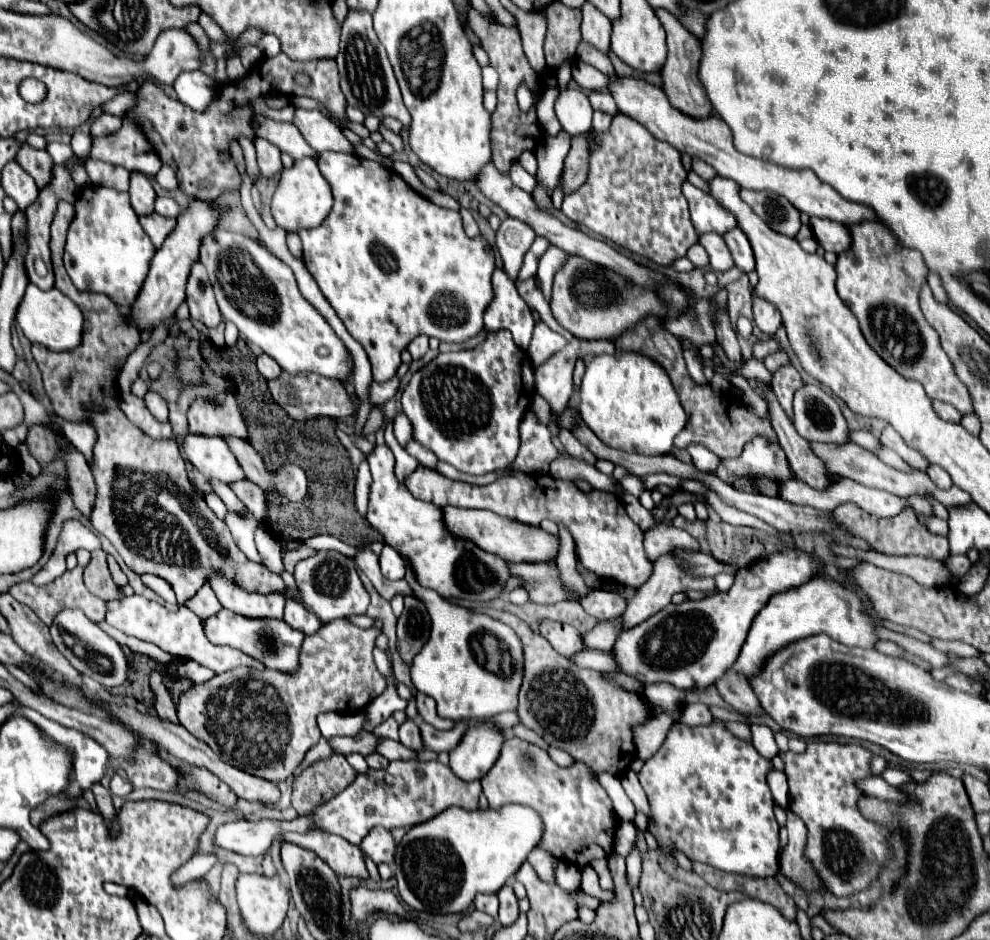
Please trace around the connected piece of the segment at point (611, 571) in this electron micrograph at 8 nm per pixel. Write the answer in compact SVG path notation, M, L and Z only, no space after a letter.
M419 466L405 478L405 486L417 498L439 508L483 508L529 526L539 526L545 518L555 524L563 524L569 528L575 540L579 562L585 570L597 574L599 578L637 588L653 572L653 566L645 558L643 534L639 526L631 522L631 518L625 514L623 502L613 494L605 494L599 490L581 492L571 480L559 480L549 474L513 474L507 478L499 478L487 486L473 486L467 482L449 480L439 472L423 466Z

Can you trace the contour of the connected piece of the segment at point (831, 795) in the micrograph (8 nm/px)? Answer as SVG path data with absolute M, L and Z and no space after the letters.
M809 742L803 754L785 752L779 756L785 760L785 774L789 780L789 810L795 812L807 826L805 858L813 864L825 890L829 890L833 896L851 896L867 888L889 856L889 830L877 826L875 822L867 822L857 810L857 798L861 796L861 790L855 786L855 782L871 776L869 760L873 758L873 754L857 744Z

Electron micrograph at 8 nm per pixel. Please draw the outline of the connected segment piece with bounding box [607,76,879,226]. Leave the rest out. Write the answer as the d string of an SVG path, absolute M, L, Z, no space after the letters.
M615 76L615 80L609 80L607 90L613 96L619 112L637 120L641 126L645 126L653 138L671 144L679 152L687 152L691 156L701 158L703 162L711 164L719 176L735 180L741 188L775 192L779 196L785 196L799 212L805 212L805 214L817 216L817 218L829 218L829 220L841 222L845 226L879 220L869 206L845 200L839 192L835 192L833 188L825 186L825 182L815 178L815 174L811 170L789 170L789 168L741 154L733 146L733 134L731 134L729 126L725 126L725 122L721 122L721 118L711 116L705 120L695 120L695 118L681 114L679 110L675 110L669 104L665 92L661 88L649 84L647 80L633 78L633 76Z

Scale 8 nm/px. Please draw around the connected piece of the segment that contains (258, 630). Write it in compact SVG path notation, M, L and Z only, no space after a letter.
M225 608L221 612L217 612L213 618L207 618L203 624L203 630L205 630L205 636L209 638L209 642L221 644L221 646L233 646L233 648L253 656L255 660L263 662L267 668L275 668L281 672L297 670L297 656L299 656L301 642L305 638L301 632L293 630L287 622L249 620L249 618L241 618L239 614L233 614L231 610L225 610Z

